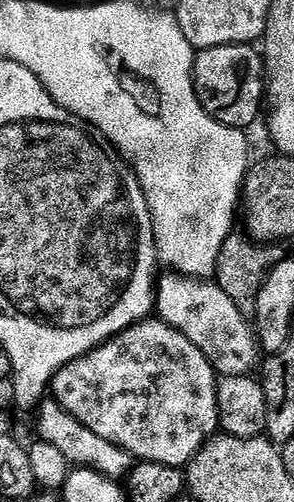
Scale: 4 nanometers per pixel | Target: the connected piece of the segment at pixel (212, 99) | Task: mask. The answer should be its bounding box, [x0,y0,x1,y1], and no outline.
[192,43,266,129]

